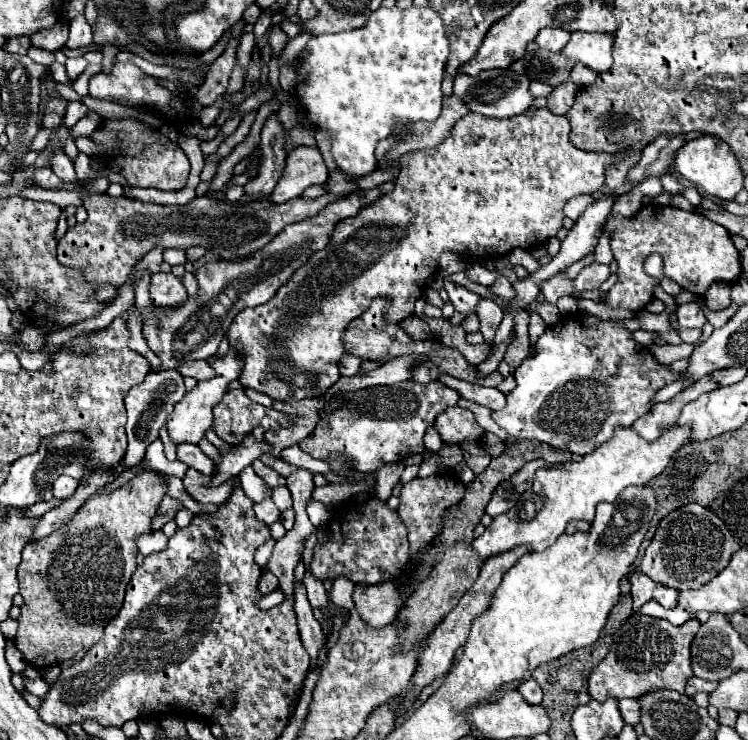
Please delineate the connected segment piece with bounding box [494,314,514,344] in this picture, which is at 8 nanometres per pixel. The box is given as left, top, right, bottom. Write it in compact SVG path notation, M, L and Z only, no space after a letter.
M504 314L504 320L502 320L502 324L498 326L498 330L496 330L496 340L494 340L494 344L500 344L504 338L508 338L512 330L514 330L512 314Z

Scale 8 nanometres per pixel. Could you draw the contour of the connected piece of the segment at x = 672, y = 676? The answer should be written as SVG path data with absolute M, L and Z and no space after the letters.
M632 614L622 628L618 630L618 648L612 648L610 654L592 670L588 680L588 692L594 700L604 702L608 698L640 698L656 690L676 690L684 692L688 678L692 678L690 666L690 642L696 636L700 622L696 618L688 620L682 626L672 626L660 618L648 618L642 614Z

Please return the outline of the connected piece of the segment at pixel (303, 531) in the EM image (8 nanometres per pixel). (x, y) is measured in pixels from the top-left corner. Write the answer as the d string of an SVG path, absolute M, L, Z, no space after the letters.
M294 508L294 512L296 512L294 528L276 542L274 552L268 560L274 568L270 572L280 580L280 586L286 596L292 594L292 578L294 578L294 568L300 562L300 546L306 540L306 536L315 530L311 521L308 520L306 508Z

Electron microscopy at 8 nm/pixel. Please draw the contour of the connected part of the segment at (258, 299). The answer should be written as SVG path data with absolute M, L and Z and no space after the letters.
M370 188L362 190L358 196L348 194L342 200L326 204L316 216L290 224L284 228L276 238L272 238L264 248L256 250L244 260L216 260L200 266L196 270L196 280L198 280L198 294L190 296L178 306L166 306L158 308L152 304L149 296L149 285L151 274L145 272L144 276L136 284L136 308L144 312L144 338L148 342L148 348L160 358L160 368L158 370L168 370L168 368L178 368L180 364L188 360L200 360L200 358L210 358L212 354L218 352L218 346L228 332L232 320L236 318L238 312L244 308L254 308L260 304L266 304L280 286L284 286L290 276L302 268L310 254L322 250L332 236L334 226L344 220L356 216L364 206L376 202L382 198L380 188Z

